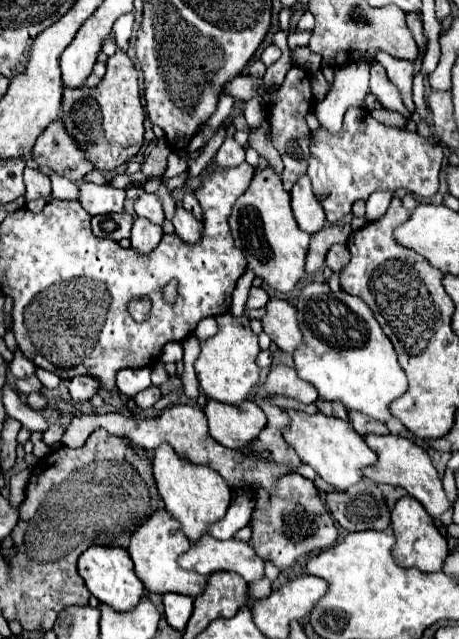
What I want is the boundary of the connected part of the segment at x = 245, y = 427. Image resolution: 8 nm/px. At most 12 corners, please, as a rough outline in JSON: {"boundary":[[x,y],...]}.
{"boundary":[[254,403],[204,409],[210,435],[224,447],[270,461],[250,443],[266,427],[264,411]]}

